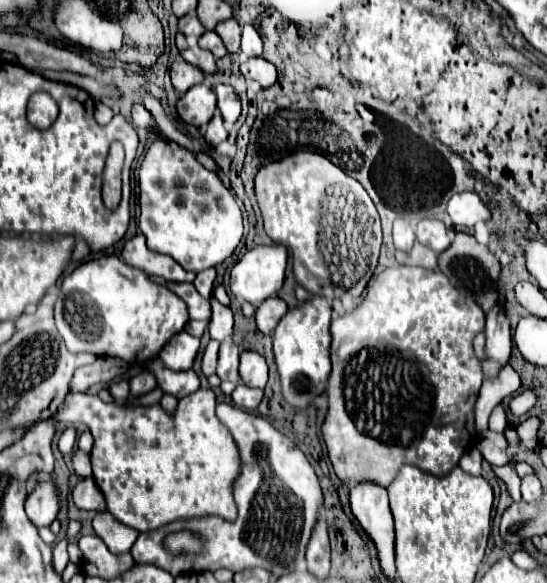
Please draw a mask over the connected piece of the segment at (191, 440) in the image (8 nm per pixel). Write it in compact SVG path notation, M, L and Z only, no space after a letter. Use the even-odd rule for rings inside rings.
M198 389L190 395L186 395L184 399L178 401L178 407L174 413L168 413L164 411L160 404L142 406L140 407L118 407L114 403L104 403L98 395L88 395L88 393L70 393L62 405L62 409L54 415L58 417L58 421L64 421L64 423L84 423L90 433L94 435L94 449L92 449L92 471L94 471L94 481L98 483L98 487L102 489L104 497L106 497L106 503L108 503L108 511L124 525L136 529L136 531L152 531L152 529L158 529L162 525L168 525L172 521L178 521L178 519L192 519L192 517L208 517L208 515L218 515L222 519L228 519L228 521L234 521L236 519L236 505L234 505L234 499L232 499L232 481L238 477L240 473L240 459L238 459L238 449L236 449L236 443L232 441L228 429L218 421L216 413L214 413L214 407L216 407L216 399L214 399L214 391L212 389Z

